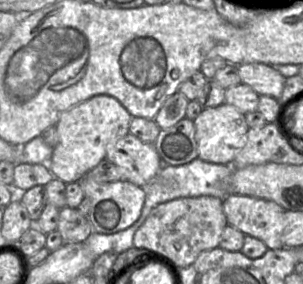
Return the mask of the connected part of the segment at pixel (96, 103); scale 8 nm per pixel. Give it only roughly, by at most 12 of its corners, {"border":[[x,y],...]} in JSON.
{"border":[[96,95],[61,114],[48,161],[79,182],[129,133],[132,116]]}

